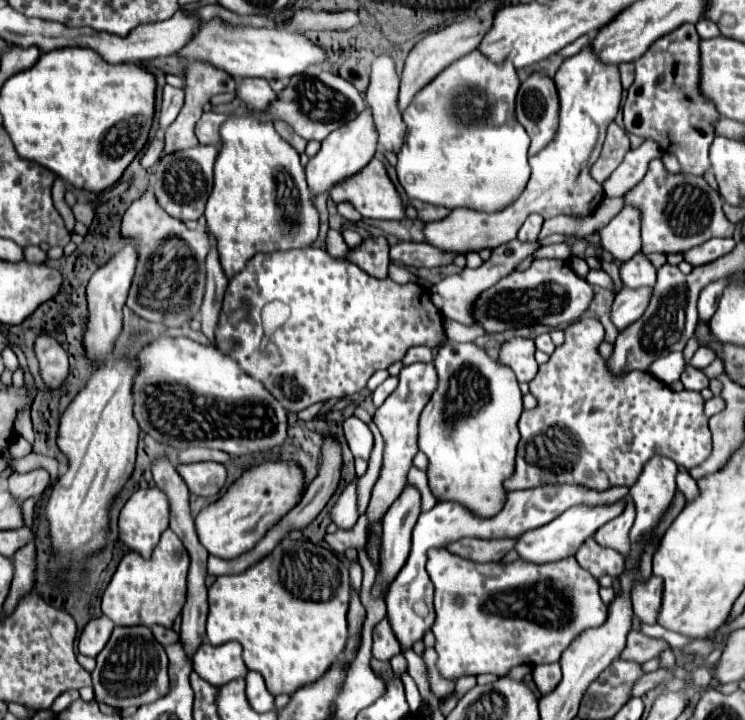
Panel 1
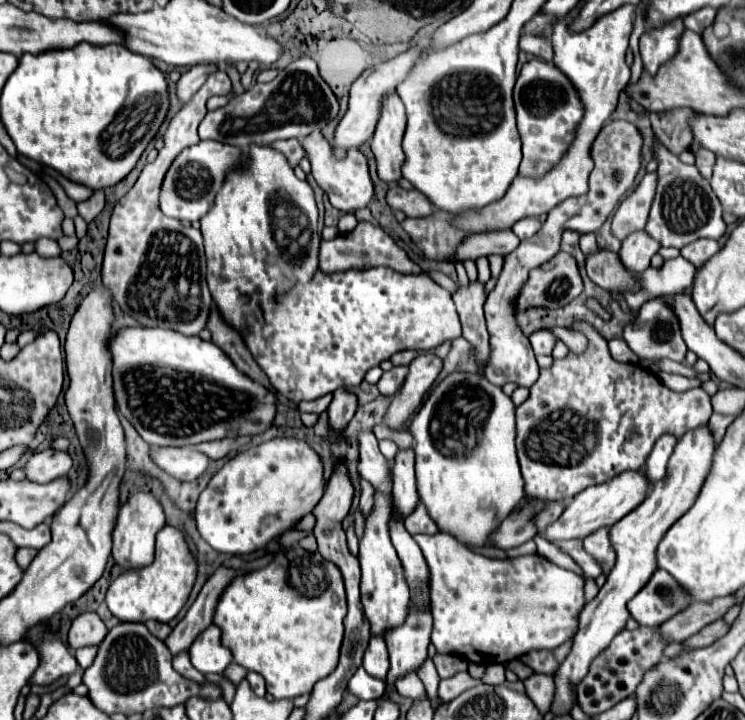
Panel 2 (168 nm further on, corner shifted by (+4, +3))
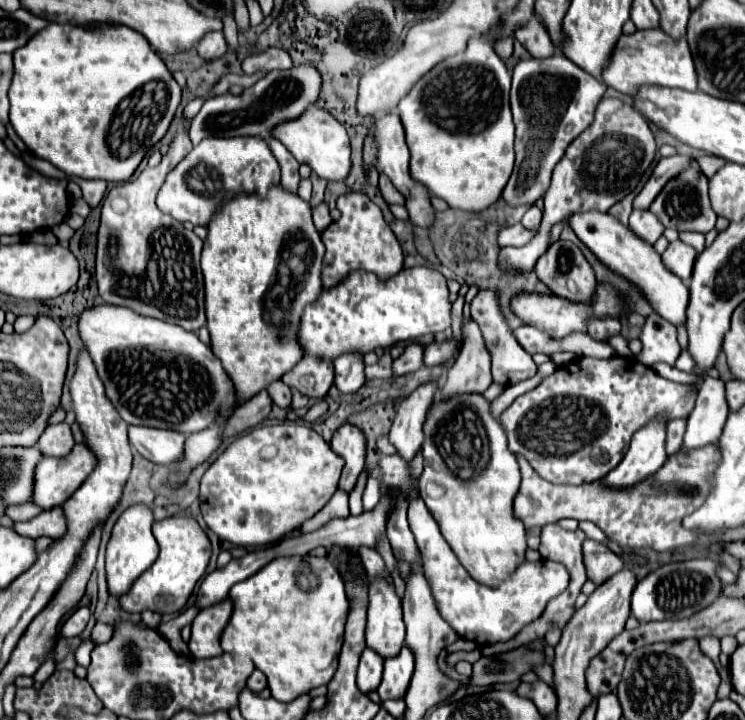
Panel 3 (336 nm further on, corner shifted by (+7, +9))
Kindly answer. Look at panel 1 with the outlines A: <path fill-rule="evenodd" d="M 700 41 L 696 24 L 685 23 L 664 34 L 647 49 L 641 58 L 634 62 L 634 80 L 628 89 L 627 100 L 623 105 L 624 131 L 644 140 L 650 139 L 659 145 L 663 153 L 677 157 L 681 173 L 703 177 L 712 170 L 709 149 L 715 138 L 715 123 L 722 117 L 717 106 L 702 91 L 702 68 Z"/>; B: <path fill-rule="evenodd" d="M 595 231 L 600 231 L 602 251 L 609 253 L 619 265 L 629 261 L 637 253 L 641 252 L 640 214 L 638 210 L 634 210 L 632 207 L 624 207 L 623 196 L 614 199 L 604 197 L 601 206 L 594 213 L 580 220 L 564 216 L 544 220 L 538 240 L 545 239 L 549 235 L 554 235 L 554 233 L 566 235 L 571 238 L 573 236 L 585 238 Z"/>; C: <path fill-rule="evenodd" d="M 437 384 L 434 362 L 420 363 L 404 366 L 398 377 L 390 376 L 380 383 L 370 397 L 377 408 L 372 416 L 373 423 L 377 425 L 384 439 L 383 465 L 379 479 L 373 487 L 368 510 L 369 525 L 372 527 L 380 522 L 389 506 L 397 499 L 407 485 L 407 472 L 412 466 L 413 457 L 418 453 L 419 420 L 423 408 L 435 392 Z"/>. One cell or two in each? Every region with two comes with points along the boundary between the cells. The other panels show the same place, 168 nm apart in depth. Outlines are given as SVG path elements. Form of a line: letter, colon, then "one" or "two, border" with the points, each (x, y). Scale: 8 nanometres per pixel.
A: one
B: two, border (623, 207), (611, 218), (600, 230)
C: two, border (398, 377), (397, 385), (377, 408)

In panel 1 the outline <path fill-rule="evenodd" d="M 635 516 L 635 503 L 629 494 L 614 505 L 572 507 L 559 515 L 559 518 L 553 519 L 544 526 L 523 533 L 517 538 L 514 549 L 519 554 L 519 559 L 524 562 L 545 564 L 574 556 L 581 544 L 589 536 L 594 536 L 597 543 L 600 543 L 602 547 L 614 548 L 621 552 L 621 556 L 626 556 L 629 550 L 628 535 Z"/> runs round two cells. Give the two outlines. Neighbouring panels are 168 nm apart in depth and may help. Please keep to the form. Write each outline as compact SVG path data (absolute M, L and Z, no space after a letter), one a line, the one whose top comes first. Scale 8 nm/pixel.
M628 494L624 498L623 512L607 521L594 533L594 538L602 547L614 548L626 556L629 550L628 535L636 516L636 507Z
M620 499L614 505L602 507L572 507L544 526L523 533L517 538L514 549L519 554L519 559L529 563L545 564L568 559L569 556L577 554L581 544L589 536L594 536L599 527L623 512L623 508L624 499Z

